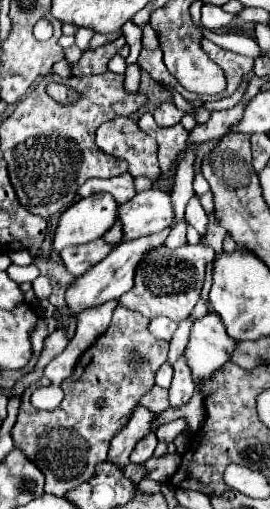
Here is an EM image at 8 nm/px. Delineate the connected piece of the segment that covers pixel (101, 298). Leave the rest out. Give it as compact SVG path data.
M155 233L155 235L147 235L141 239L133 239L133 241L123 241L117 249L113 249L101 263L97 263L95 267L91 267L89 271L85 271L85 275L75 277L73 283L67 287L65 291L65 301L67 307L71 311L71 315L79 315L81 311L89 309L89 307L97 307L101 303L105 303L107 299L119 299L123 293L127 293L133 287L133 275L135 275L135 267L139 265L139 261L143 259L143 255L165 243L167 233Z

